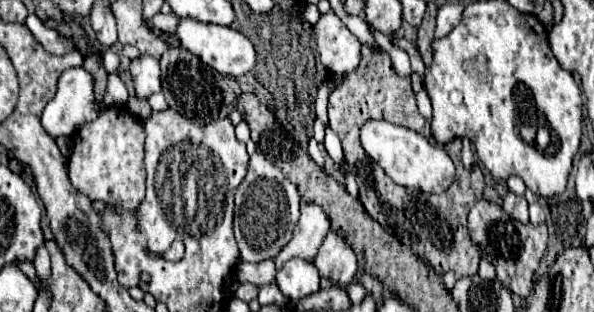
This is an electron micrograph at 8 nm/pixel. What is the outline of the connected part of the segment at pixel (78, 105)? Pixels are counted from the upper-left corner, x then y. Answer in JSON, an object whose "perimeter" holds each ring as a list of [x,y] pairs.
{"perimeter":[[[83,66],[68,68],[68,70],[64,70],[60,74],[60,78],[58,78],[58,92],[46,104],[44,114],[42,114],[42,126],[44,126],[44,130],[50,136],[58,138],[58,136],[74,134],[82,124],[96,120],[102,110],[114,105],[121,106],[126,104],[128,92],[126,91],[125,94],[115,94],[117,89],[111,89],[111,93],[106,93],[103,101],[99,104],[96,102],[96,98],[94,98],[93,85],[94,81],[91,74]]]}

